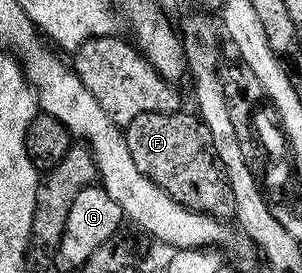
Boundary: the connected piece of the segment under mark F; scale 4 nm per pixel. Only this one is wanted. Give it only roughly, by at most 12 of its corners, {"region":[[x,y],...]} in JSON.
{"region":[[198,113],[126,123],[137,168],[199,214],[234,215],[233,189]]}

